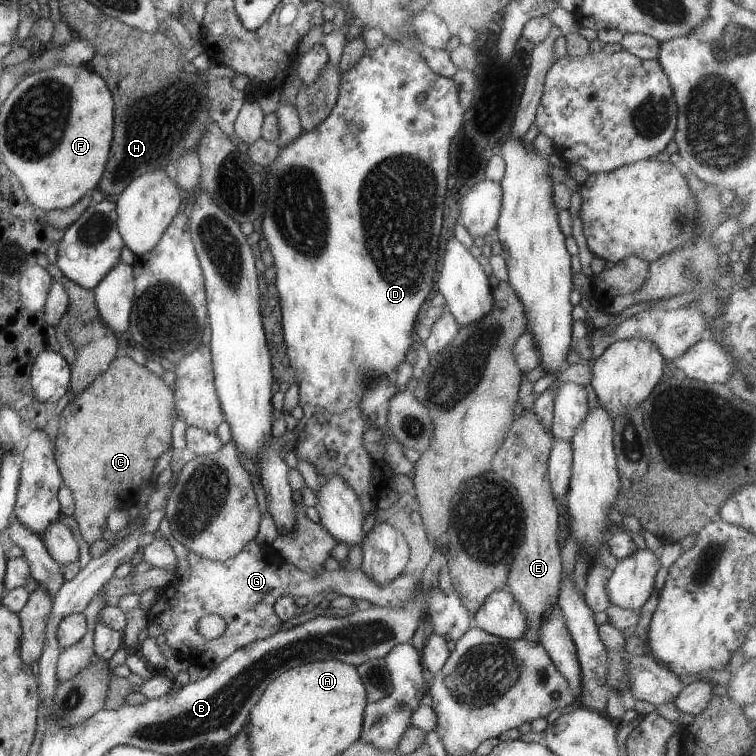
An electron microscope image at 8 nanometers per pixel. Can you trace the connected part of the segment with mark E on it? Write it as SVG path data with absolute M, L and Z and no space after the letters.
M523 409L511 421L503 442L491 459L491 472L497 471L517 491L525 510L525 536L510 562L505 589L513 595L526 616L526 631L522 636L538 642L537 629L544 621L548 608L556 602L562 578L557 546L557 500L552 493L546 462L552 447L553 436L541 424L531 409Z

